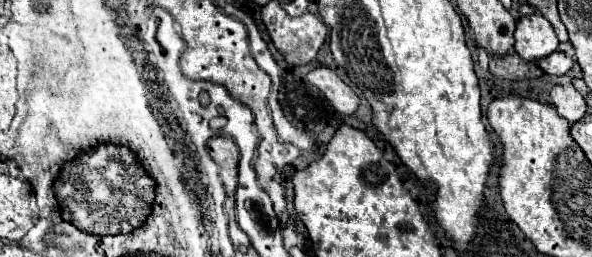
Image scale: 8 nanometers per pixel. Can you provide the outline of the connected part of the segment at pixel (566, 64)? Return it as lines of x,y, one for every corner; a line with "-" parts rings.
554,51
552,55
548,55
548,57
544,57
544,59
536,61
536,63
538,63
538,65
542,67
542,71
548,73
548,75
564,75
566,71
572,69
574,59
572,59
570,55
566,55
566,53
562,53
562,51

